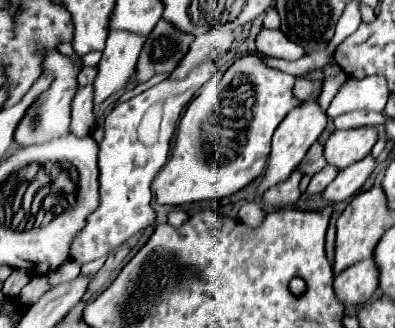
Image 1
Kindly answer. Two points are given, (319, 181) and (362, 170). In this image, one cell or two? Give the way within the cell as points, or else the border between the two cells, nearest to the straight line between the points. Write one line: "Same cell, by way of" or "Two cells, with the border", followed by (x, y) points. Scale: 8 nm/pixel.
Two cells, with the border (322, 193), (324, 193), (324, 190), (334, 181), (334, 178), (336, 178), (336, 176), (339, 174), (339, 169)

